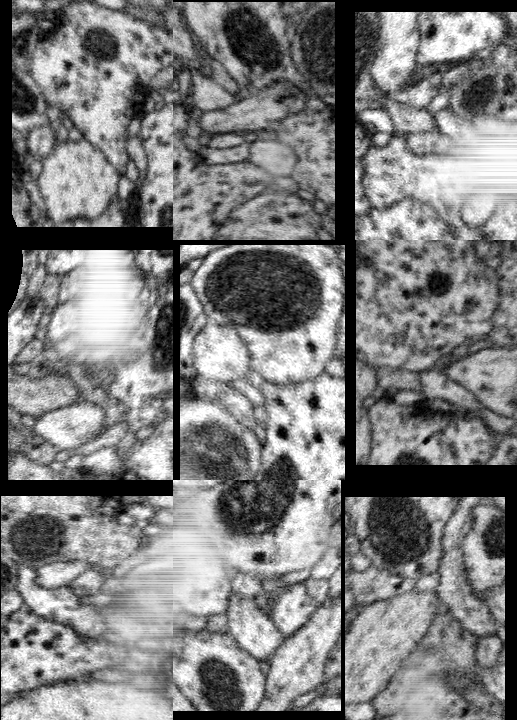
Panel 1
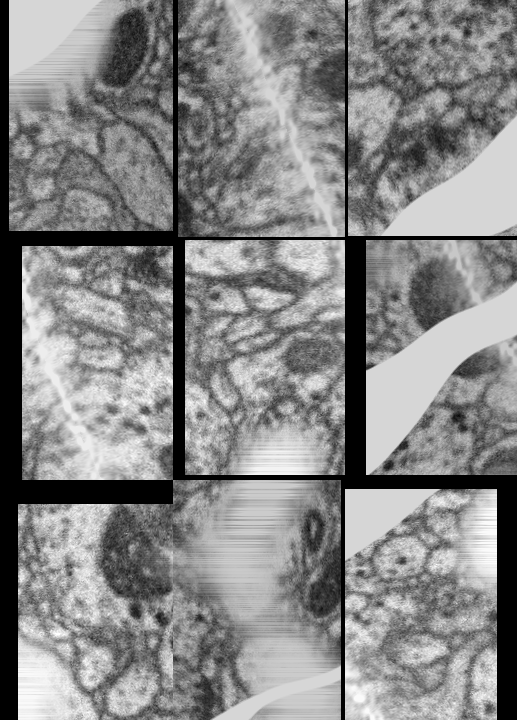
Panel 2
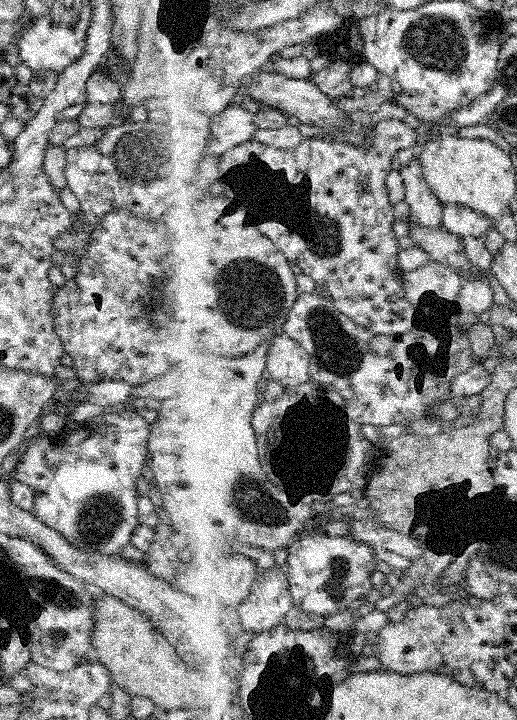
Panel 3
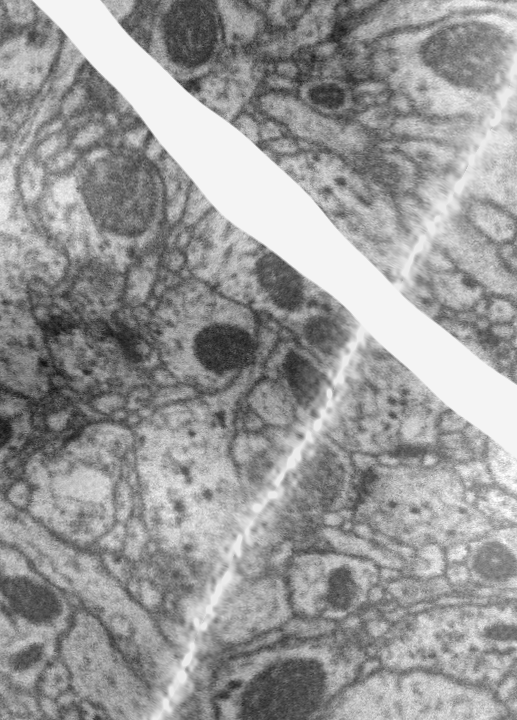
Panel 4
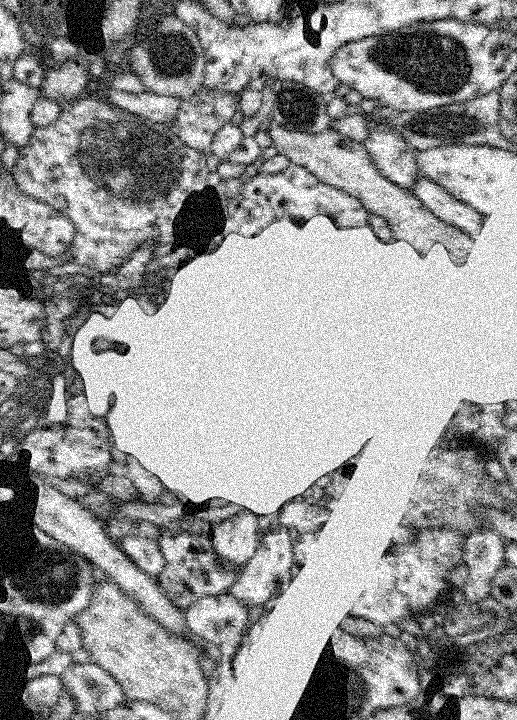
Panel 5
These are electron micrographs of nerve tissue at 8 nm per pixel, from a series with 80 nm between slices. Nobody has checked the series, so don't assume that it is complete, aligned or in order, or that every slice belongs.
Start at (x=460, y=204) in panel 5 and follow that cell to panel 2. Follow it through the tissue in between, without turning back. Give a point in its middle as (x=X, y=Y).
(x=438, y=500)

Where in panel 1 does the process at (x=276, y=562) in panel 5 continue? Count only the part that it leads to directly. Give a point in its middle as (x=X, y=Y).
(x=253, y=631)

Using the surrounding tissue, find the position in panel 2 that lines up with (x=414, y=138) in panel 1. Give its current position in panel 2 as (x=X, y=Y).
(x=281, y=336)

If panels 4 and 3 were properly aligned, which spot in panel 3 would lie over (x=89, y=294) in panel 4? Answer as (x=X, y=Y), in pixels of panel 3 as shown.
(x=114, y=256)

